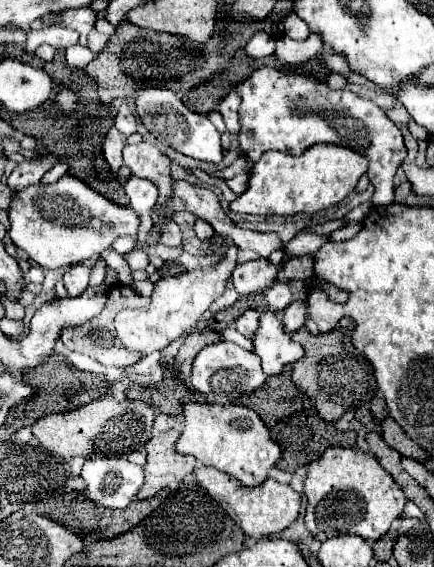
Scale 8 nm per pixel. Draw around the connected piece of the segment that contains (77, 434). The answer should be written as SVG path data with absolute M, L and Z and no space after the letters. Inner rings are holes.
M96 398L90 404L84 404L76 410L40 418L32 426L32 434L40 440L42 448L46 448L48 452L56 452L60 456L64 452L66 460L76 458L76 456L82 456L82 458L128 456L134 450L138 450L140 446L144 446L154 436L154 422L156 422L158 414L162 414L162 412L148 406L146 402L143 405L142 400L124 398L120 406L114 406L114 398ZM72 444L86 444L86 450L84 450L84 446L80 450L72 448Z

